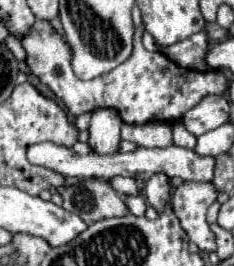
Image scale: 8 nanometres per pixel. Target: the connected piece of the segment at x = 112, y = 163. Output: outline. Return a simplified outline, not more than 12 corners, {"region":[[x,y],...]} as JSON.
{"region":[[40,142],[28,160],[62,176],[150,180],[164,172],[210,182],[216,160],[194,150],[142,148],[80,156]]}

